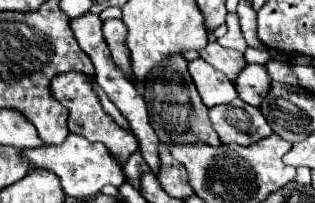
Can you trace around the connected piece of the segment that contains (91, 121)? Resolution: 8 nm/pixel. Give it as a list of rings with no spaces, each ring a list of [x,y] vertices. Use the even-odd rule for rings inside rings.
[[[69,71],[69,73],[61,73],[61,75],[55,75],[51,79],[51,95],[63,105],[69,109],[69,119],[67,119],[67,127],[69,127],[69,133],[77,133],[89,141],[101,141],[109,153],[121,163],[121,167],[125,165],[127,157],[137,151],[139,143],[135,139],[133,133],[121,129],[101,107],[95,91],[91,89],[91,81],[89,81],[89,75],[85,73],[75,73],[75,71]]]

